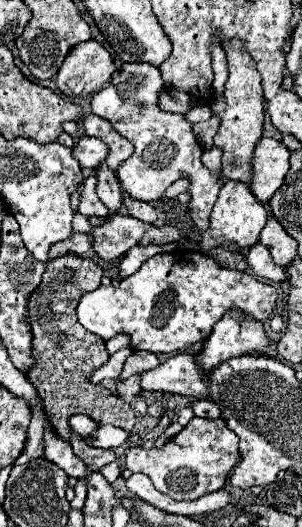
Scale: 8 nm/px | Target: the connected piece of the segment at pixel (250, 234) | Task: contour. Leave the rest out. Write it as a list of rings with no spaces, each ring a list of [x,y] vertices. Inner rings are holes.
[[[225,181],[223,189],[219,191],[219,197],[213,205],[213,211],[209,217],[209,229],[201,231],[201,237],[211,239],[217,245],[237,245],[241,251],[249,251],[259,241],[259,233],[261,233],[265,221],[267,221],[267,211],[253,197],[249,187],[239,181]]]

